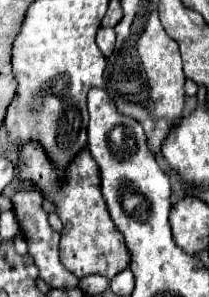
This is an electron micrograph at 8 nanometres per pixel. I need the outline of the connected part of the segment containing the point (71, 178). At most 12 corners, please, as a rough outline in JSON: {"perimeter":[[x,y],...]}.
{"perimeter":[[39,142],[19,180],[63,220],[59,256],[77,278],[113,278],[129,250],[87,148],[59,170]]}

